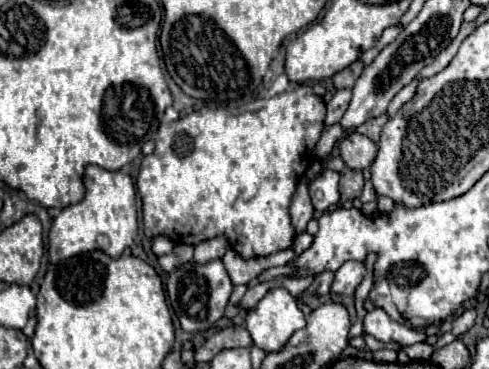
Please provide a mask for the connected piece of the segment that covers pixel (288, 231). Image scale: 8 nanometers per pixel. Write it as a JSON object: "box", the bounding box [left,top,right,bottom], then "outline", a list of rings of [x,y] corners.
{"box":[136,84,326,258],"outline":[[[300,84],[294,90],[282,92],[270,100],[256,100],[254,104],[248,104],[242,112],[238,112],[236,108],[216,108],[216,110],[202,108],[202,110],[196,110],[196,112],[192,112],[192,114],[188,114],[176,122],[162,124],[158,134],[156,134],[156,148],[150,156],[146,156],[142,160],[140,174],[136,178],[138,192],[142,196],[142,224],[144,224],[146,238],[154,240],[156,236],[166,236],[174,244],[196,246],[196,244],[210,240],[214,236],[226,236],[228,242],[232,244],[234,252],[238,252],[242,258],[264,258],[264,256],[270,256],[274,252],[292,248],[296,234],[294,234],[294,226],[290,220],[290,202],[292,202],[300,174],[304,174],[316,158],[314,148],[316,148],[316,142],[318,142],[320,132],[324,128],[324,116],[326,116],[326,104],[324,104],[322,96],[316,96],[308,84]]]}

